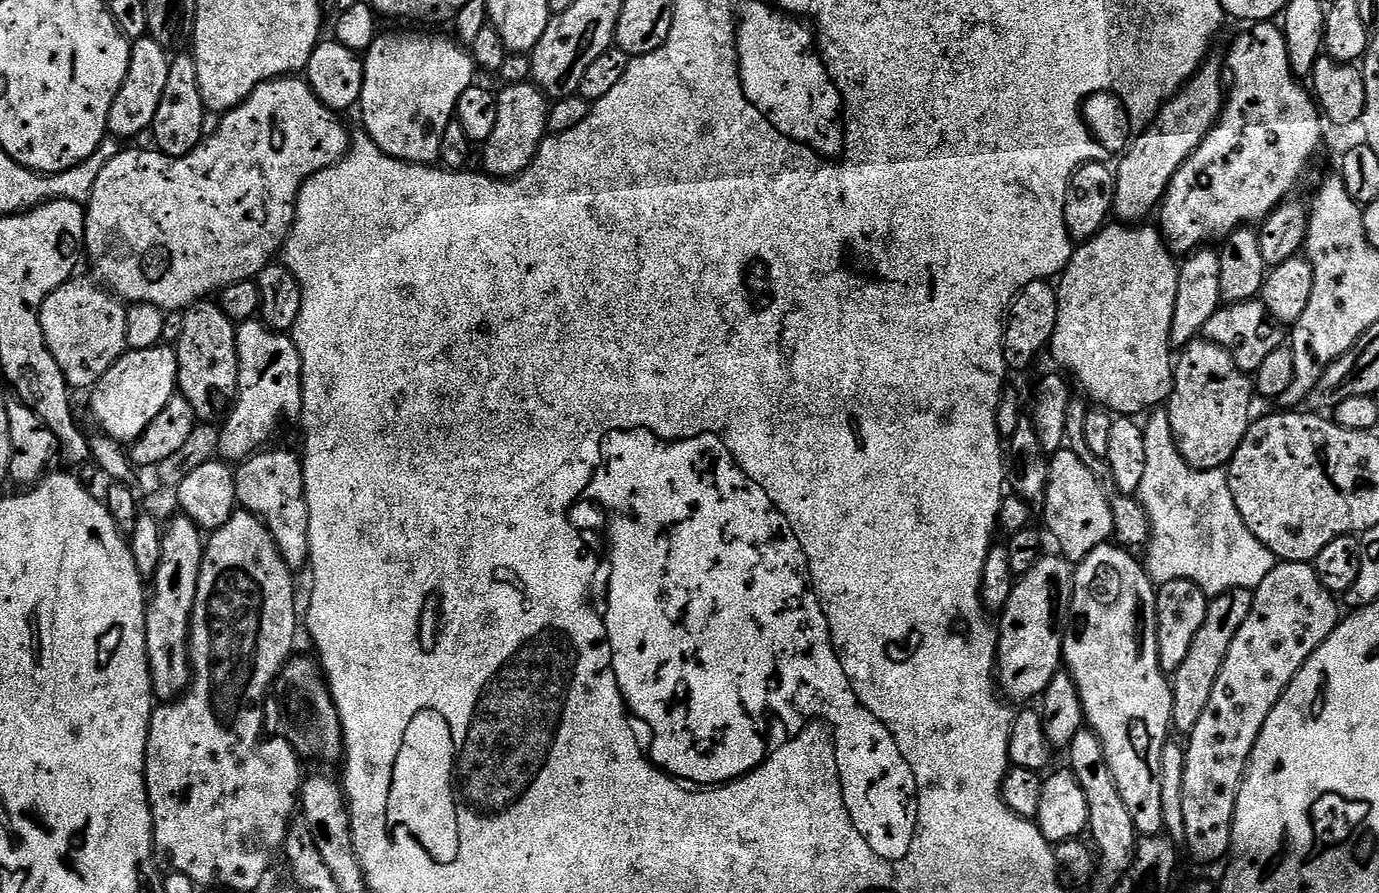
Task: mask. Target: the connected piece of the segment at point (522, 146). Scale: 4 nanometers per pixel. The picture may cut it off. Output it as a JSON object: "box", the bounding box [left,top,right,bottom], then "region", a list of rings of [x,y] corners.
{"box":[483,82,550,178],"region":[[[525,82],[522,84],[509,84],[501,87],[498,92],[498,126],[494,126],[494,134],[490,134],[488,143],[483,145],[484,152],[483,171],[489,176],[497,178],[511,178],[520,175],[532,165],[533,158],[538,154],[540,143],[549,135],[548,110],[550,101],[535,84]]]}

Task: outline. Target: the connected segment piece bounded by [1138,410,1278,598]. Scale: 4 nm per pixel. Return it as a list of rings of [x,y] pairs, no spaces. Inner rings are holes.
[[[1153,411],[1147,420],[1148,424],[1143,425],[1146,438],[1146,475],[1142,477],[1138,499],[1143,504],[1152,527],[1152,538],[1146,545],[1146,571],[1153,585],[1179,580],[1194,582],[1209,598],[1239,588],[1254,590],[1264,581],[1266,574],[1276,568],[1278,561],[1269,548],[1262,546],[1262,542],[1258,542],[1258,538],[1250,534],[1246,522],[1242,522],[1242,514],[1238,514],[1238,506],[1234,506],[1234,494],[1230,494],[1227,471],[1211,468],[1204,472],[1201,468],[1190,467],[1186,458],[1182,458],[1182,454],[1176,449],[1167,411]]]

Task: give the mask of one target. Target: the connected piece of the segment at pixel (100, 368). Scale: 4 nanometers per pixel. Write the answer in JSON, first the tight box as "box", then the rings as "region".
{"box":[40,278,129,390],"region":[[[73,278],[58,286],[58,290],[42,302],[40,321],[46,346],[50,354],[54,354],[54,362],[58,362],[58,370],[62,370],[69,389],[91,390],[104,377],[106,370],[110,370],[110,366],[129,351],[126,342],[128,308],[125,301],[112,295],[95,279],[80,279]]]}

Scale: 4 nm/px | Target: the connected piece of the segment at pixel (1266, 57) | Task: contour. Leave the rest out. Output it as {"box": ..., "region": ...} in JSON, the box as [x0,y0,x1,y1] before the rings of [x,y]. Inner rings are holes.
{"box":[1158,22,1325,254],"region":[[[1256,22],[1251,25],[1249,32],[1244,32],[1232,44],[1232,49],[1228,52],[1228,64],[1226,60],[1226,99],[1224,109],[1220,111],[1220,119],[1217,120],[1215,126],[1210,130],[1210,134],[1196,148],[1194,154],[1190,156],[1180,169],[1174,174],[1174,178],[1170,182],[1164,199],[1158,208],[1158,217],[1164,226],[1162,227],[1162,235],[1169,248],[1173,253],[1191,254],[1201,246],[1207,245],[1208,240],[1223,241],[1241,226],[1256,226],[1268,219],[1268,215],[1275,208],[1279,208],[1285,200],[1293,195],[1292,192],[1296,188],[1296,183],[1304,176],[1304,171],[1308,168],[1308,163],[1316,156],[1316,151],[1320,148],[1320,139],[1324,136],[1325,121],[1322,119],[1322,113],[1314,99],[1313,93],[1307,87],[1304,88],[1301,81],[1292,73],[1290,66],[1290,58],[1286,50],[1286,38],[1284,37],[1283,27],[1276,22]]]}

